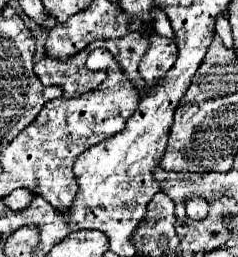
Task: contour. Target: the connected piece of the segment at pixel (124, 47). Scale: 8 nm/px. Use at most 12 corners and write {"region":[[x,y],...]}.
{"region":[[130,31],[120,39],[96,41],[108,49],[138,87],[138,63],[148,49],[148,37]]}

